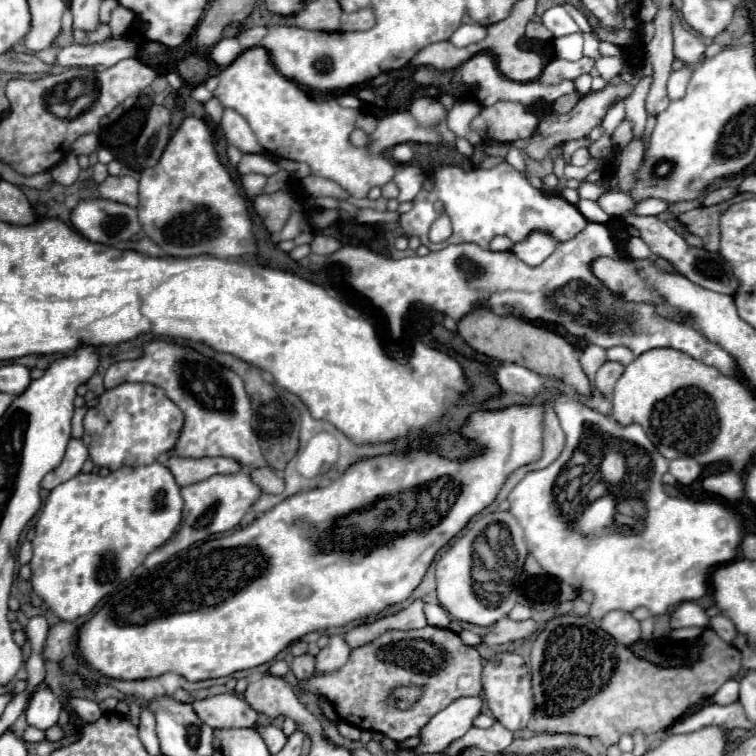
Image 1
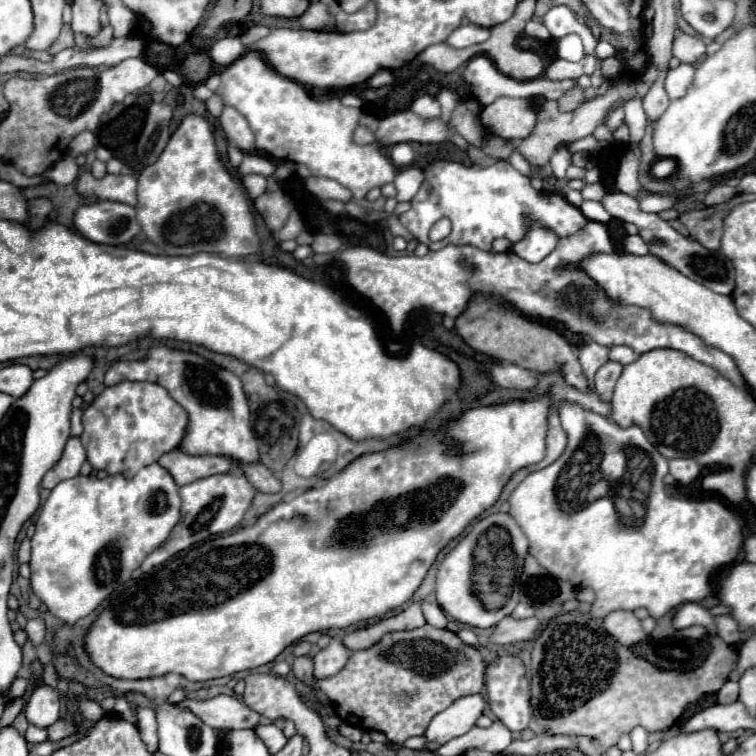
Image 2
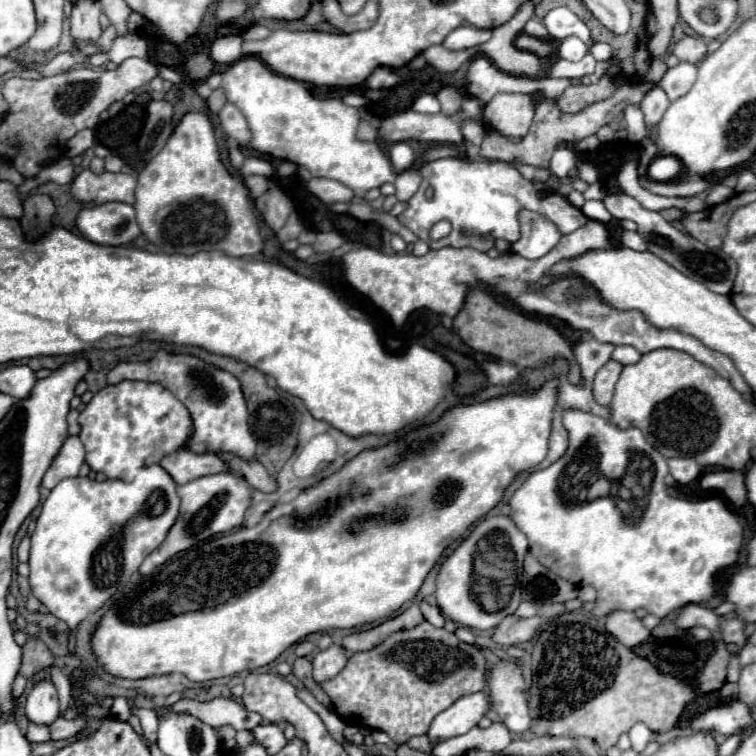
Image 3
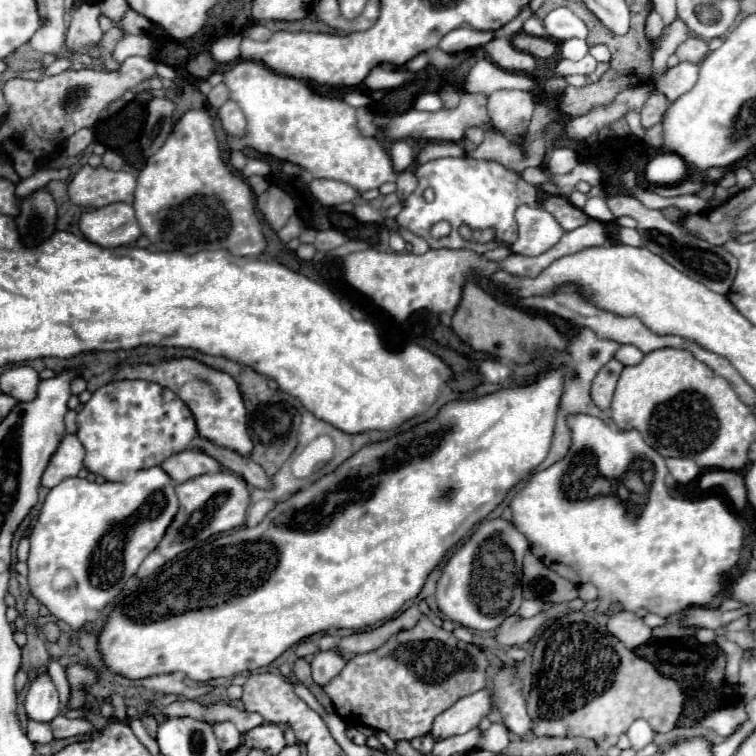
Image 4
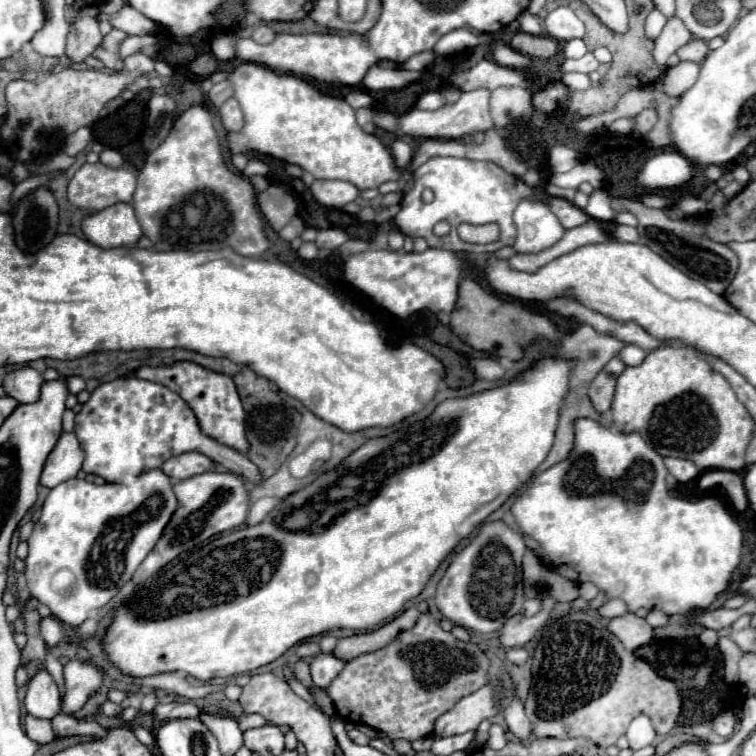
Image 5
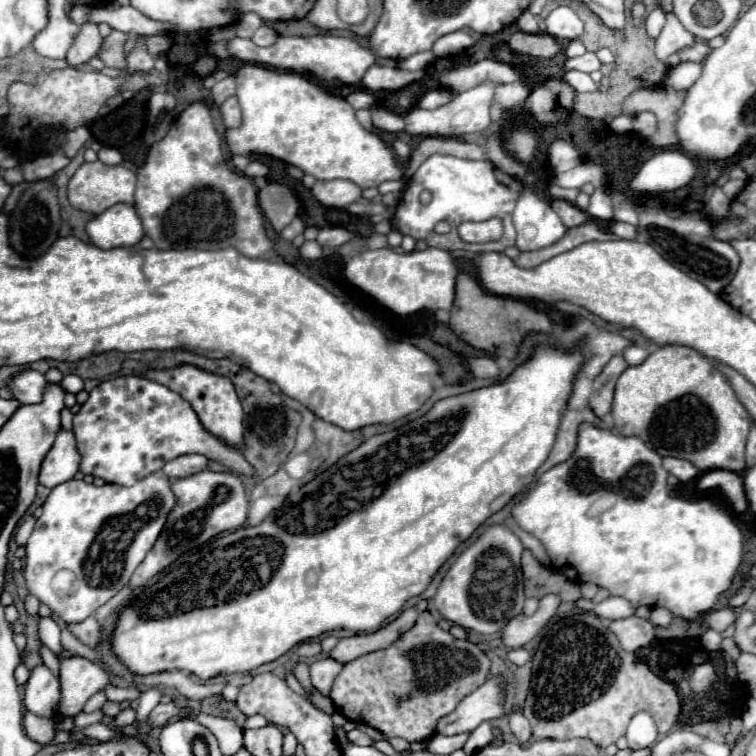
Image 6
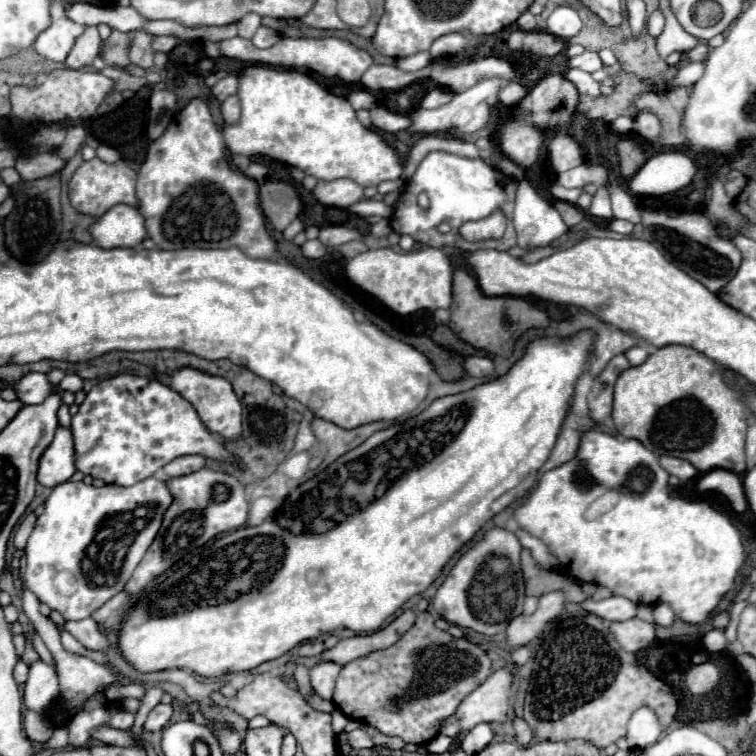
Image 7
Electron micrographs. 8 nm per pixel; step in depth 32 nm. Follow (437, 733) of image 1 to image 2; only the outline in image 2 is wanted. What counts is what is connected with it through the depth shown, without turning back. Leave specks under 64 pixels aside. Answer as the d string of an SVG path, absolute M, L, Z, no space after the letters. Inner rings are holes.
M480 694L476 696L464 696L452 702L446 710L436 714L432 722L428 724L424 736L426 736L426 748L430 752L436 752L440 746L450 742L452 738L458 738L466 734L478 716L482 714L486 702Z

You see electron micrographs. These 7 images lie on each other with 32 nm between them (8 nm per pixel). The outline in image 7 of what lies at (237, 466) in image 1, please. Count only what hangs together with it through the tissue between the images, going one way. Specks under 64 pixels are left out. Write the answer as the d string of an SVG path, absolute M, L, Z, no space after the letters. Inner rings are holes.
M178 456L162 468L162 474L168 476L168 478L178 478L178 476L192 474L192 472L204 468L204 466L206 466L204 456Z

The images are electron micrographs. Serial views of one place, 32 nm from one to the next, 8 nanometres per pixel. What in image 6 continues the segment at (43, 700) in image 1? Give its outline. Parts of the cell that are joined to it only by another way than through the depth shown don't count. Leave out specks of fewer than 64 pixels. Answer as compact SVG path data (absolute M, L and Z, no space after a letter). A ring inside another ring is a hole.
M36 666L26 682L24 706L36 716L54 718L58 714L58 702L60 702L58 680L46 666Z

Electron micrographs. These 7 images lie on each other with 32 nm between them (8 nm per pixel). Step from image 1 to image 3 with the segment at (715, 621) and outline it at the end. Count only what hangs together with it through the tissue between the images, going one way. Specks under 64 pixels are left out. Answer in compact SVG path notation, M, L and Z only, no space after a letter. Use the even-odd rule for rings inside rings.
M722 618L720 620L720 636L726 644L734 642L738 646L744 646L746 644L746 638L744 638L744 624L738 620L738 618Z

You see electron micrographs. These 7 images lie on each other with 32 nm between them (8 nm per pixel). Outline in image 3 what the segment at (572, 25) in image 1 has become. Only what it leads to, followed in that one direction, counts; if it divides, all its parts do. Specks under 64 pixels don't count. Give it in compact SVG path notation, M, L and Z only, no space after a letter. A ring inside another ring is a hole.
M566 6L550 10L544 16L544 24L546 24L548 32L550 32L550 38L554 38L554 40L562 40L562 38L572 36L572 34L580 36L584 42L592 40L588 26Z

